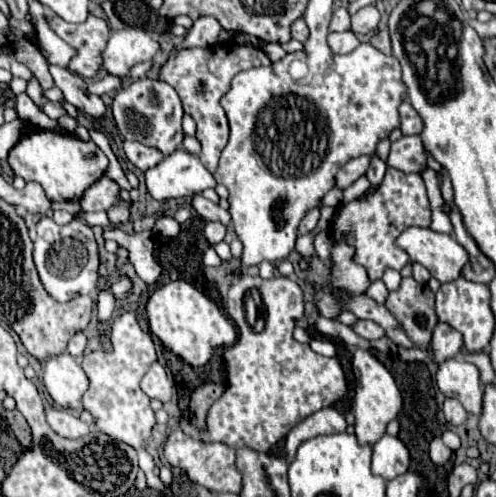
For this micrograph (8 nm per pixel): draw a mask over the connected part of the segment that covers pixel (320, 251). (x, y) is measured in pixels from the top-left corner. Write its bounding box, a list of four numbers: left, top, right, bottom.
[314,233,332,263]

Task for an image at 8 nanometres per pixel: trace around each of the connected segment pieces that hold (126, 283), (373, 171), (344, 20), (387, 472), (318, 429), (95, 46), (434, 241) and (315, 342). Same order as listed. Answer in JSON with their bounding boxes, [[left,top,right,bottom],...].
[[112,277,132,299],[362,155,388,199],[330,7,350,31],[372,433,410,479],[284,407,346,461],[46,11,110,79],[396,227,468,283],[310,339,336,357]]

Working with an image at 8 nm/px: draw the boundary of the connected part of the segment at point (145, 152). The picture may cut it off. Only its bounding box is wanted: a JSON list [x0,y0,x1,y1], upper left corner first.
[124,141,164,171]

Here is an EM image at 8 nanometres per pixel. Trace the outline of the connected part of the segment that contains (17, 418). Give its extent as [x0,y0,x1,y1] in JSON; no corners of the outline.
[8,411,32,447]

